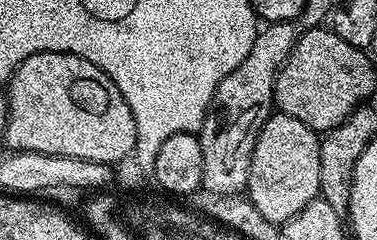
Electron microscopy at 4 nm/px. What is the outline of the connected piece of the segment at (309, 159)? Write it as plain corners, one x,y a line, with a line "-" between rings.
281,112
271,113
266,123
258,129
258,139
252,152
250,175
246,181
246,190
256,204
264,220
284,223
297,216
301,210
320,194
320,138
311,126
305,126
300,120

